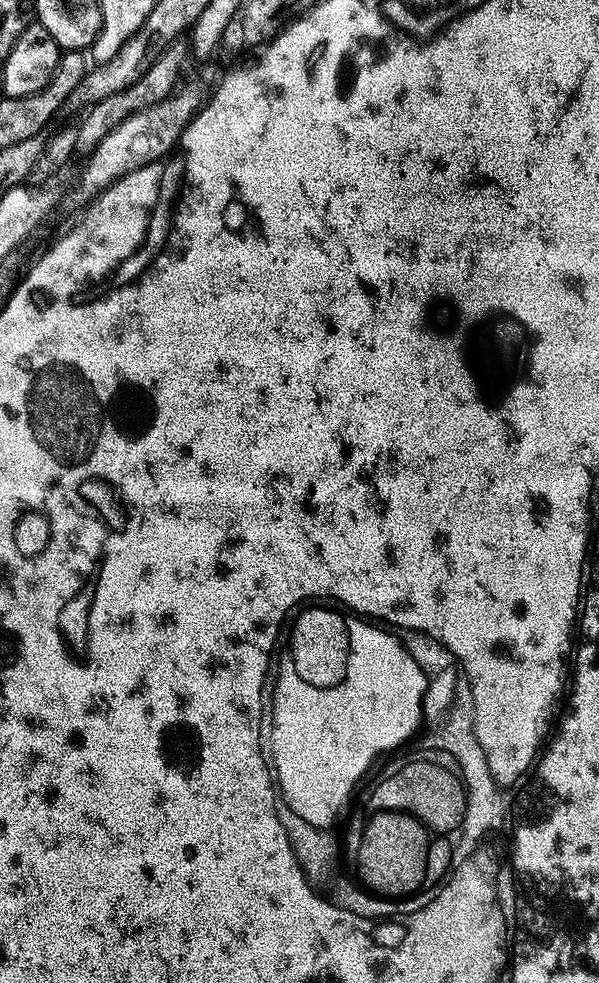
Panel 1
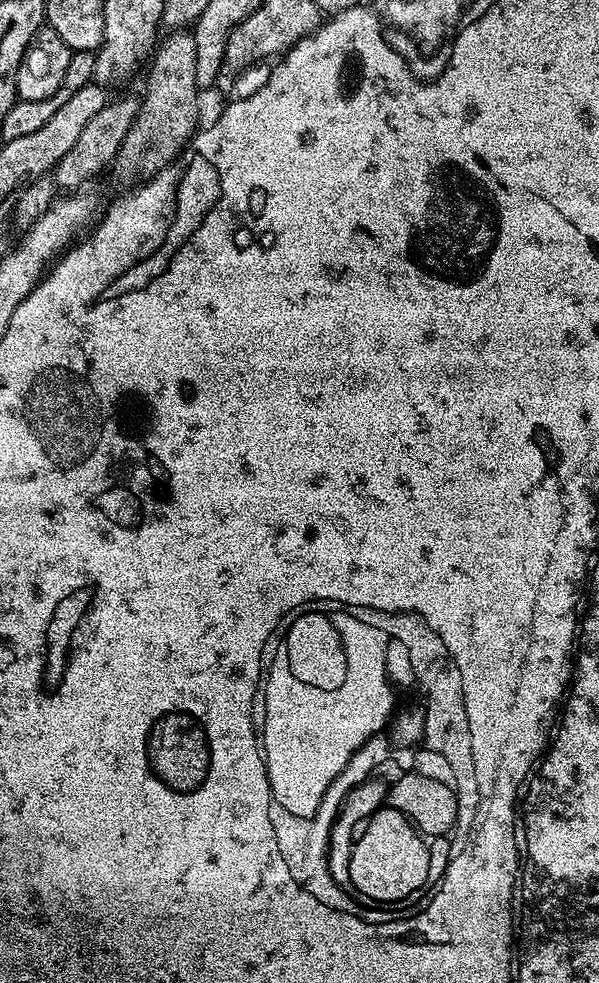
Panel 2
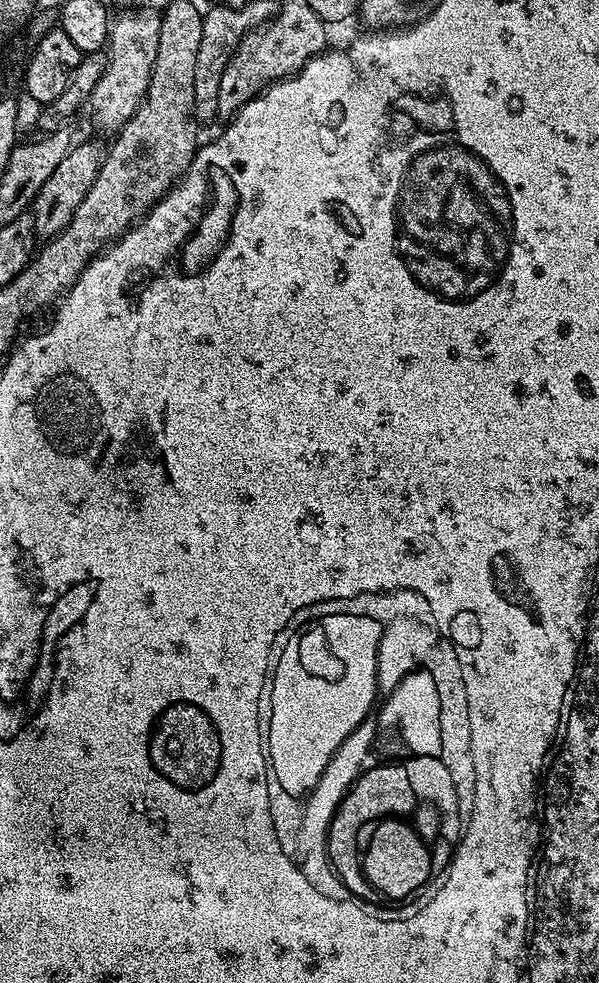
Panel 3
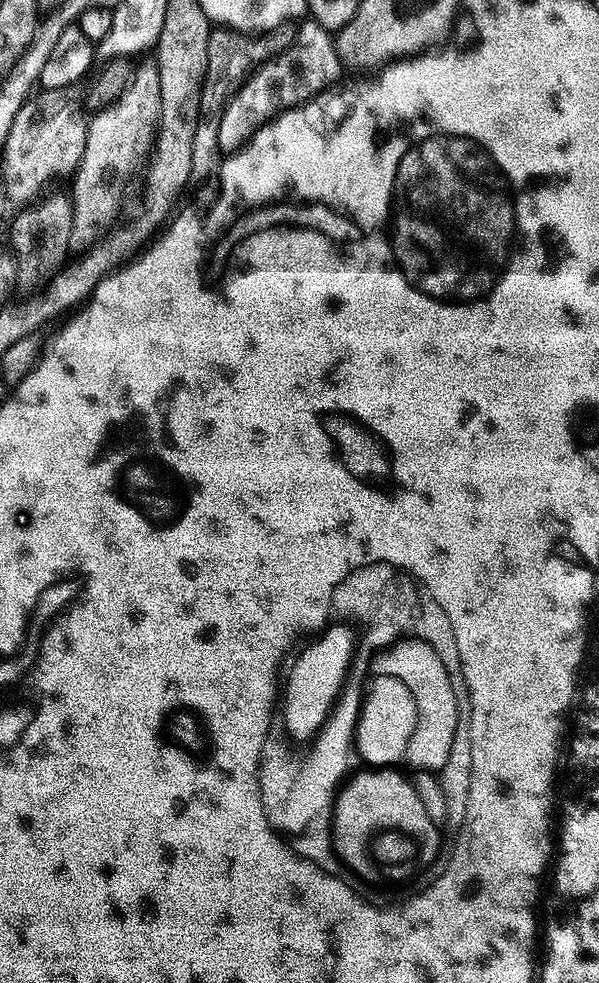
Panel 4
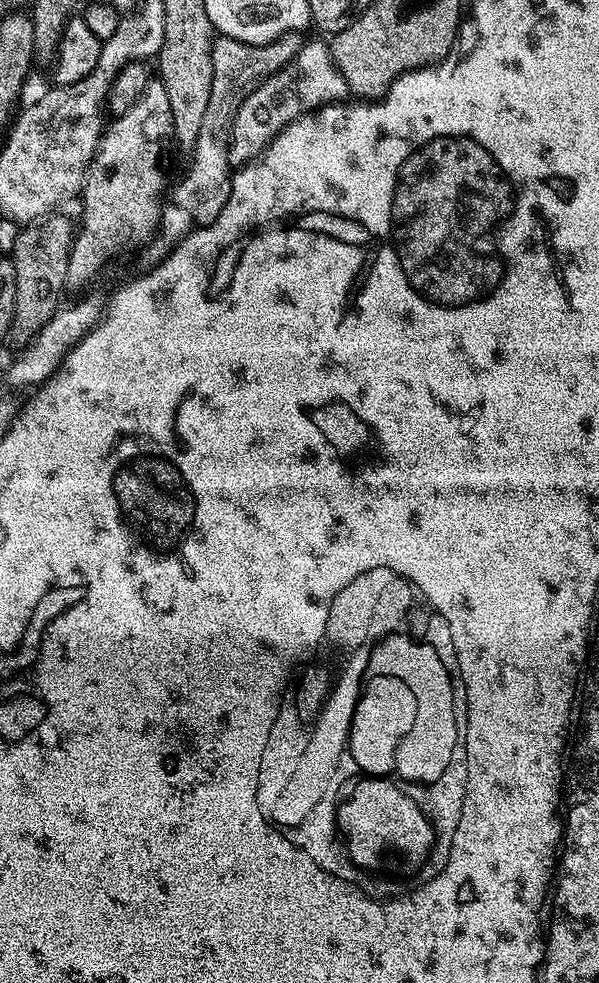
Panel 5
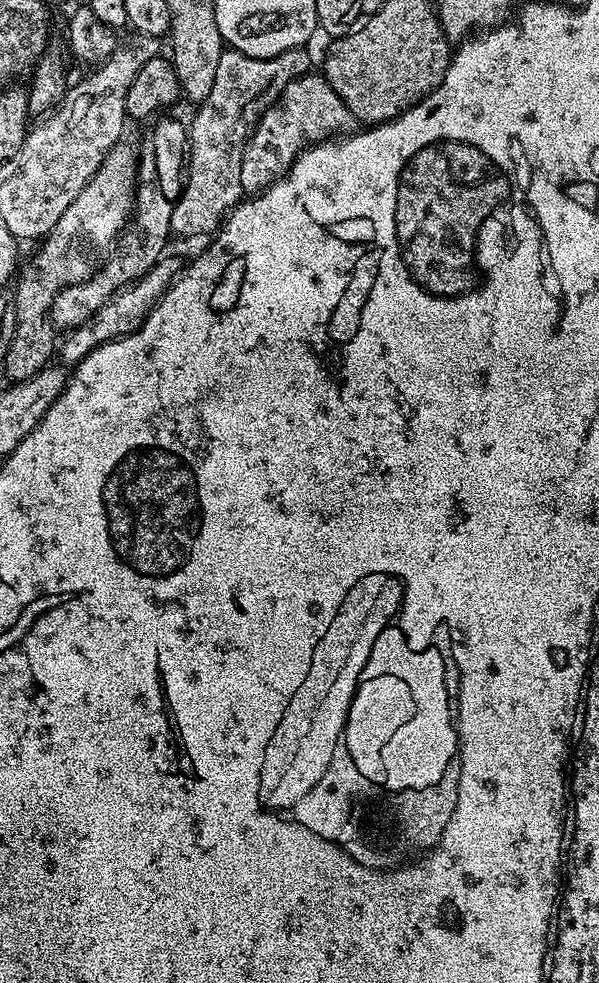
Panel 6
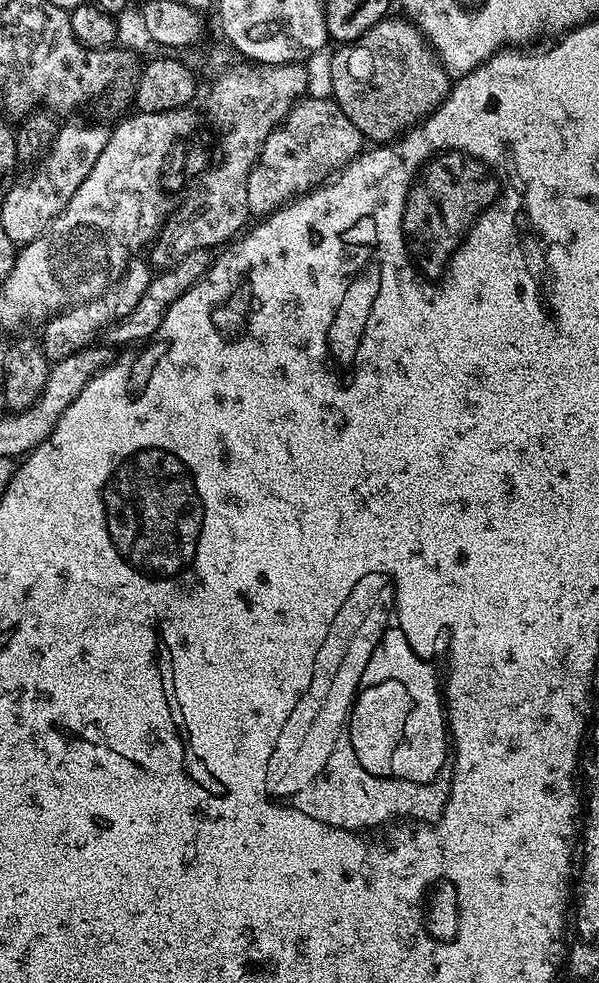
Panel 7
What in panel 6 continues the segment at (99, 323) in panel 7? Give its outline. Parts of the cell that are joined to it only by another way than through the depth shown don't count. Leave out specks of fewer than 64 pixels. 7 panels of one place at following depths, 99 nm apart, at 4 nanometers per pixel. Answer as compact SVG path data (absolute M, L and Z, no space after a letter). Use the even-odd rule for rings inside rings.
M145 158L138 164L138 180L134 211L126 225L126 231L117 239L114 247L107 253L106 259L97 268L90 279L81 284L69 284L61 287L52 297L51 318L53 325L60 330L71 330L90 318L112 295L126 289L133 281L142 278L165 255L164 247L168 236L173 235L170 226L173 201L162 194L153 177L153 161Z

